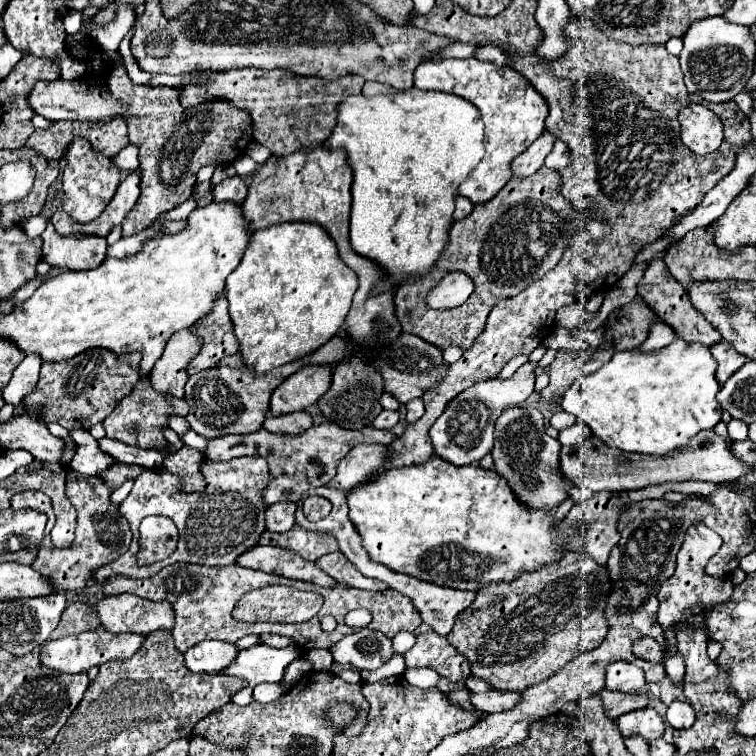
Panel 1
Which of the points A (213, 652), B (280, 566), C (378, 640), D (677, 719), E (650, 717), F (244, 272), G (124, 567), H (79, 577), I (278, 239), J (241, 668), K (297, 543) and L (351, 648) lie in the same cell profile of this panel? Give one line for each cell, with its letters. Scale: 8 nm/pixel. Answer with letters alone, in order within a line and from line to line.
A
B
C L
D
E
F I
G
H
J
K

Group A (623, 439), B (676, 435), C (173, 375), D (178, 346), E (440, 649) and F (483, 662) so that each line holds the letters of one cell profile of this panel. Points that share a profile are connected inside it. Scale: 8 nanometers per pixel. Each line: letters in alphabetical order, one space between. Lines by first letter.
A B
C D
E
F

